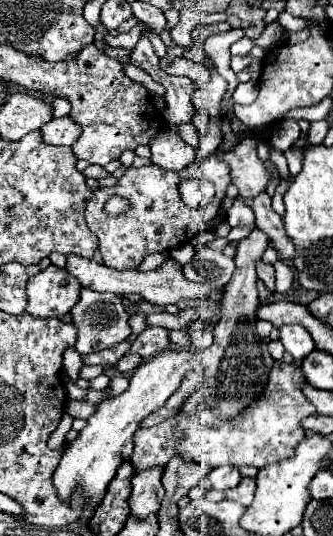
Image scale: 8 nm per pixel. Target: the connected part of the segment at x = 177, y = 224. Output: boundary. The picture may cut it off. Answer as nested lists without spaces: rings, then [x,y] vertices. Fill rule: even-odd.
[[[209,154],[209,160],[193,160],[185,170],[179,170],[179,172],[163,170],[157,164],[129,168],[117,186],[95,190],[95,196],[91,198],[91,202],[87,202],[85,222],[99,238],[99,252],[103,256],[105,266],[111,266],[117,270],[131,270],[137,264],[141,264],[141,260],[147,254],[171,252],[183,244],[193,242],[201,232],[205,232],[213,226],[213,220],[217,218],[217,212],[219,212],[219,206],[227,192],[229,182],[231,182],[231,172],[229,172],[227,162],[223,158],[219,158],[217,154]],[[181,178],[211,180],[217,188],[213,202],[199,210],[183,204],[183,200],[179,196],[179,188],[177,188]],[[113,194],[127,198],[133,204],[133,208],[121,216],[107,216],[103,212],[103,204]]]

